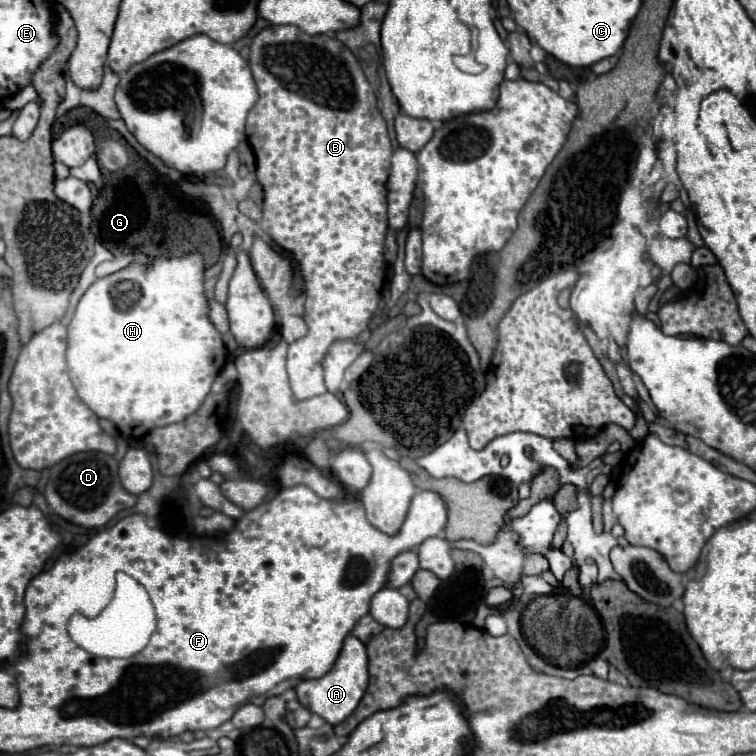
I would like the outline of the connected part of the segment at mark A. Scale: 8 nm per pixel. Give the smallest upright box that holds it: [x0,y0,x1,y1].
[296,636,368,724]

